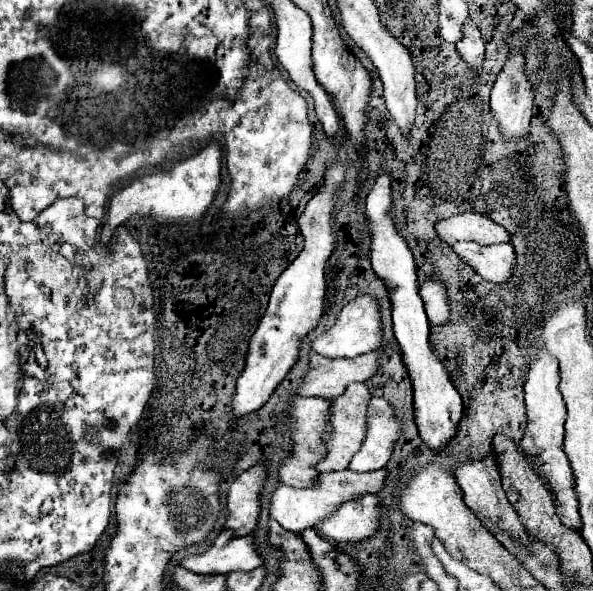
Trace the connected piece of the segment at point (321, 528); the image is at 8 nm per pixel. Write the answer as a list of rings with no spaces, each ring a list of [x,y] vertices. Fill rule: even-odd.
[[[374,494],[356,496],[342,502],[336,512],[320,520],[314,530],[330,540],[366,540],[378,526],[378,498]]]

